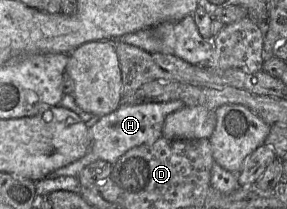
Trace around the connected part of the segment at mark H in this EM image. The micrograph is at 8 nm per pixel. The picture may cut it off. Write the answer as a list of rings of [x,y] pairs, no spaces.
[[[180,100],[167,102],[148,102],[142,104],[121,104],[115,111],[102,116],[98,122],[89,127],[91,145],[89,151],[80,159],[66,166],[58,168],[51,177],[77,177],[84,167],[97,160],[104,160],[111,164],[124,155],[128,150],[141,146],[151,145],[162,136],[162,128],[166,117],[182,109],[185,104]]]

